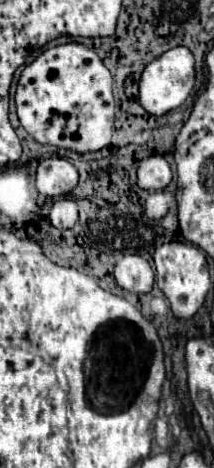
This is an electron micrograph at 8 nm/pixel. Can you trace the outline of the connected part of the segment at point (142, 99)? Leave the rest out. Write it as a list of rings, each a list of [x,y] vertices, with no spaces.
[[[175,47],[163,53],[159,59],[153,59],[141,73],[139,81],[139,103],[149,115],[165,115],[177,109],[191,93],[195,85],[195,69],[193,69],[193,55],[187,47]]]

